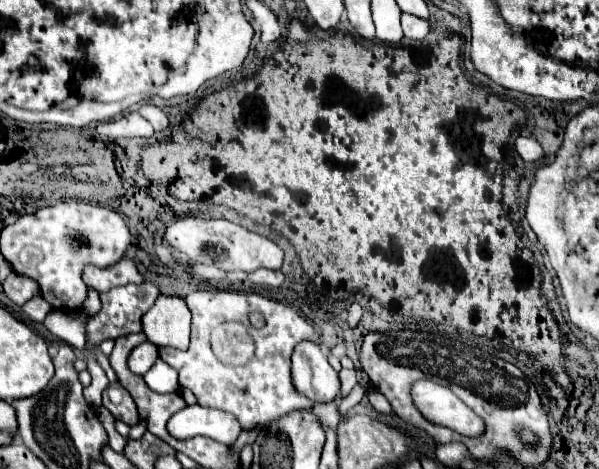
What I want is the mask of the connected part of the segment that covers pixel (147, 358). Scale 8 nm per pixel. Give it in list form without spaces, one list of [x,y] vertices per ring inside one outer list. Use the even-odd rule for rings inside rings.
[[[144,341],[144,343],[140,343],[140,345],[130,353],[130,357],[128,357],[128,367],[130,367],[132,373],[136,373],[136,375],[142,377],[142,375],[146,375],[148,369],[156,363],[156,359],[158,359],[158,347],[152,345],[150,341]]]

